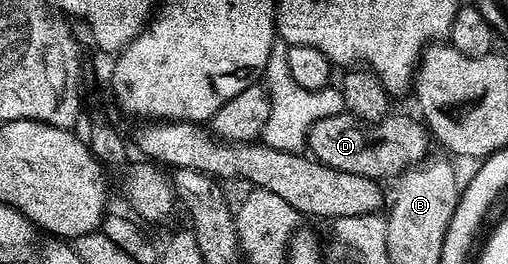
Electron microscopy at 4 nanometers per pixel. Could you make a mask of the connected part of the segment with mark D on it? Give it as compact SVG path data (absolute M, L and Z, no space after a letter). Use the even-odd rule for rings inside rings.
M341 113L314 121L306 138L306 151L311 158L330 169L385 181L403 175L408 168L421 162L429 154L428 143L430 132L423 122L416 120L415 123L404 115L390 113L381 123L361 123L353 115Z

